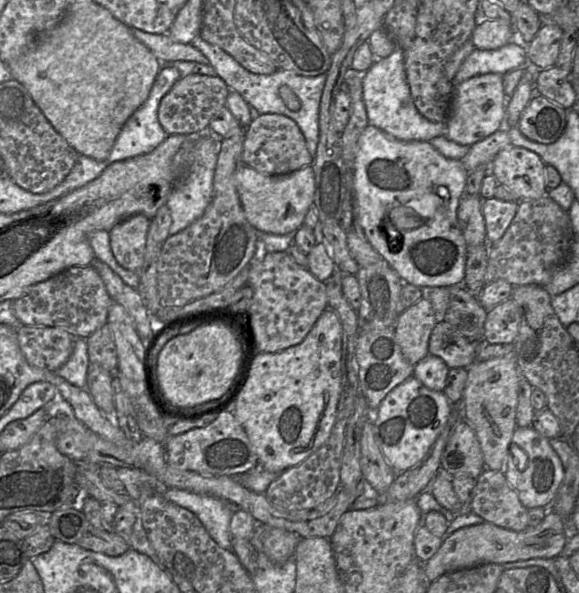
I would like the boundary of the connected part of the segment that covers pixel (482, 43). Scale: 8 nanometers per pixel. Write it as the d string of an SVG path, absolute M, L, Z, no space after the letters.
M480 19L471 41L475 49L494 50L516 39L515 30L509 23L497 19Z

